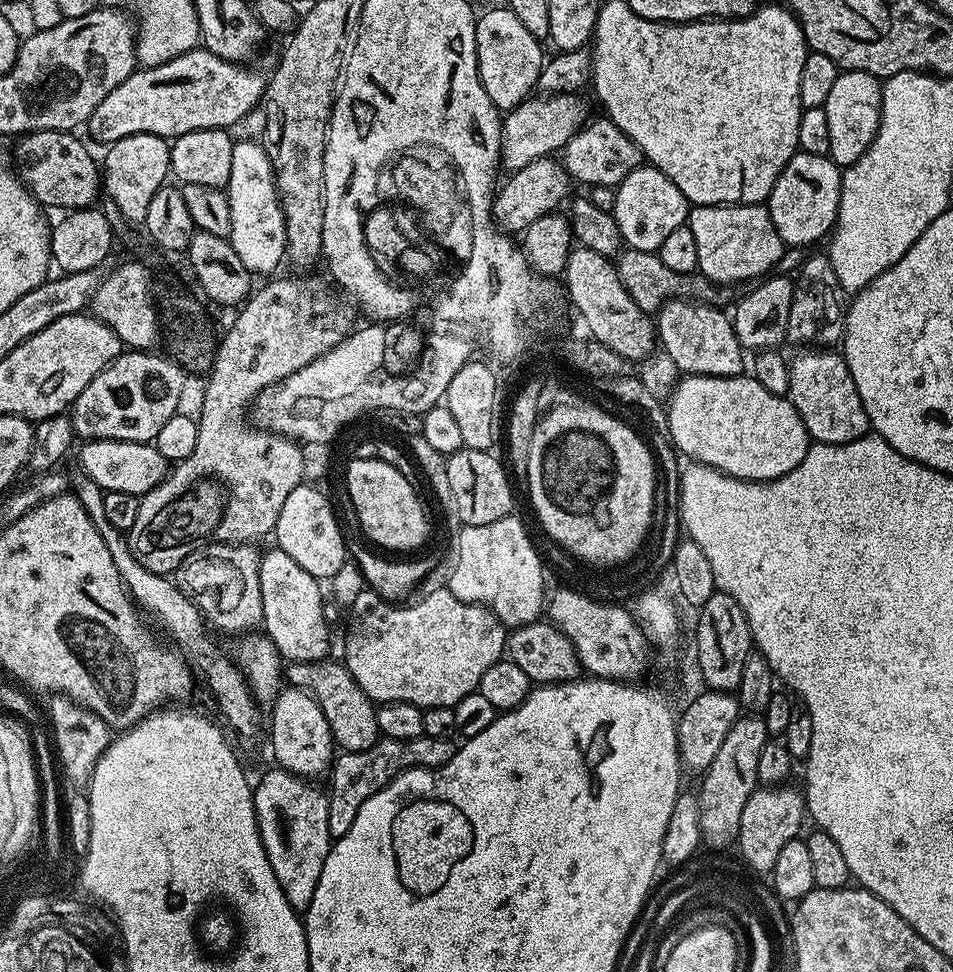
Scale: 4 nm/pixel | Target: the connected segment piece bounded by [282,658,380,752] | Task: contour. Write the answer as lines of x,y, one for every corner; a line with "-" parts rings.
332,658
315,660
314,662
298,662
293,660
285,663
282,676
289,685
303,688
322,706
322,714
326,714
326,722
330,726
333,745
346,752
357,752
374,746
380,736
378,722
376,721
377,705
354,682
350,670
342,662
336,664

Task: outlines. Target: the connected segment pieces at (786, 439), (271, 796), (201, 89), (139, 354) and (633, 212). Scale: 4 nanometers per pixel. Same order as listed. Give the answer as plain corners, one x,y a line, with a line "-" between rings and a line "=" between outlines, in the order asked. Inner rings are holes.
751,374
738,376
681,375
676,382
676,387
672,389
672,395
667,397
666,411
668,415
667,435
672,435
672,440
676,443
676,448
682,455
689,456
687,458
689,461
716,468
719,472
725,472
727,476
733,476
739,480
777,480
782,478
782,474
790,474
790,470
794,470
794,466
798,466
798,462
802,462
802,458
806,458
808,453
810,437
798,410
792,405
791,400
787,396
770,394
770,390
766,390
766,386
762,386
762,382
758,382
755,376
=
272,766
260,781
255,781
252,793
266,858
270,858
274,878
278,878
278,886
282,886
282,894
286,894
286,902
297,910
307,910
310,906
314,889
318,887
318,878
322,878
326,854
334,843
334,837
330,834
325,789
315,788
312,784
315,783
311,779
=
197,46
191,52
184,53
170,62
164,62
153,68
137,67
130,75
90,114
86,130
101,146
107,146
126,138
130,134
154,134
165,138
175,138
203,128
231,129
252,108
263,101
266,87
265,73
255,72
243,63
235,60
223,60
203,46
=
148,350
121,351
119,358
78,394
70,415
72,431
81,441
125,440
146,444
155,441
162,425
181,411
185,369
164,356
152,355
156,354
=
641,166
630,170
630,174
626,174
615,189
611,214
618,222
621,241
629,248
659,253
662,241
688,219
690,205
682,190
678,190
678,186
674,186
674,182
670,182
670,178
656,168

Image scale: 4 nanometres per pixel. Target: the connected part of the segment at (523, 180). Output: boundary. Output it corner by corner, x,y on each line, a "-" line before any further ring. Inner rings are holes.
552,156
530,162
507,178
509,180
505,184
503,181
492,197
492,219
497,229
508,234
523,233
538,218
557,211
561,207
560,202
567,196
568,184
570,185
570,177
563,163

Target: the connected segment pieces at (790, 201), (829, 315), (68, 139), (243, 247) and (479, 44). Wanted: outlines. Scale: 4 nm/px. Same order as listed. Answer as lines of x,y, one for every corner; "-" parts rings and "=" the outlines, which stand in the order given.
797,150
790,162
786,162
766,201
774,230
778,230
785,246
805,246
815,240
823,241
831,233
840,205
841,175
841,169
828,156
=
827,255
805,257
796,272
792,288
794,296
787,319
787,341
804,344
800,346
837,345
843,337
844,291
=
42,130
41,132
21,135
18,142
20,142
20,145
18,145
17,148
15,145
14,160
15,163
18,165
19,175
22,177
24,184
28,188
28,191
32,193
34,199
36,199
36,201
41,204
41,206
49,206
48,204
53,204
53,206
56,208
64,208
60,210
75,210
77,208
90,208
97,203
96,195
101,195
102,192
102,172
101,169
98,167
97,157
95,160
95,158
92,157
90,153
88,153
87,146
84,145
78,137
76,137
76,134
73,134
71,131
59,132
58,130
=
237,139
231,150
230,178
225,184
230,207
230,234
228,239
234,252
253,275
273,275
287,255
285,216
282,214
276,177
263,145
255,140
=
506,6
480,12
476,22
476,61
478,74
490,102
498,110
517,108
529,99
536,88
536,80
546,63
540,49
541,41

